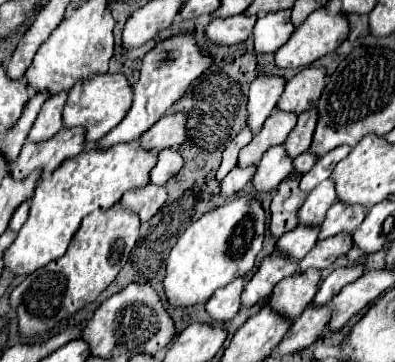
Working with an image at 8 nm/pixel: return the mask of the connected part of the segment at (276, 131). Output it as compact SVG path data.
M274 111L268 121L264 123L262 131L240 151L238 157L238 167L250 167L258 165L262 155L276 145L282 145L288 137L288 133L296 125L296 115L294 113L284 113L284 111Z

